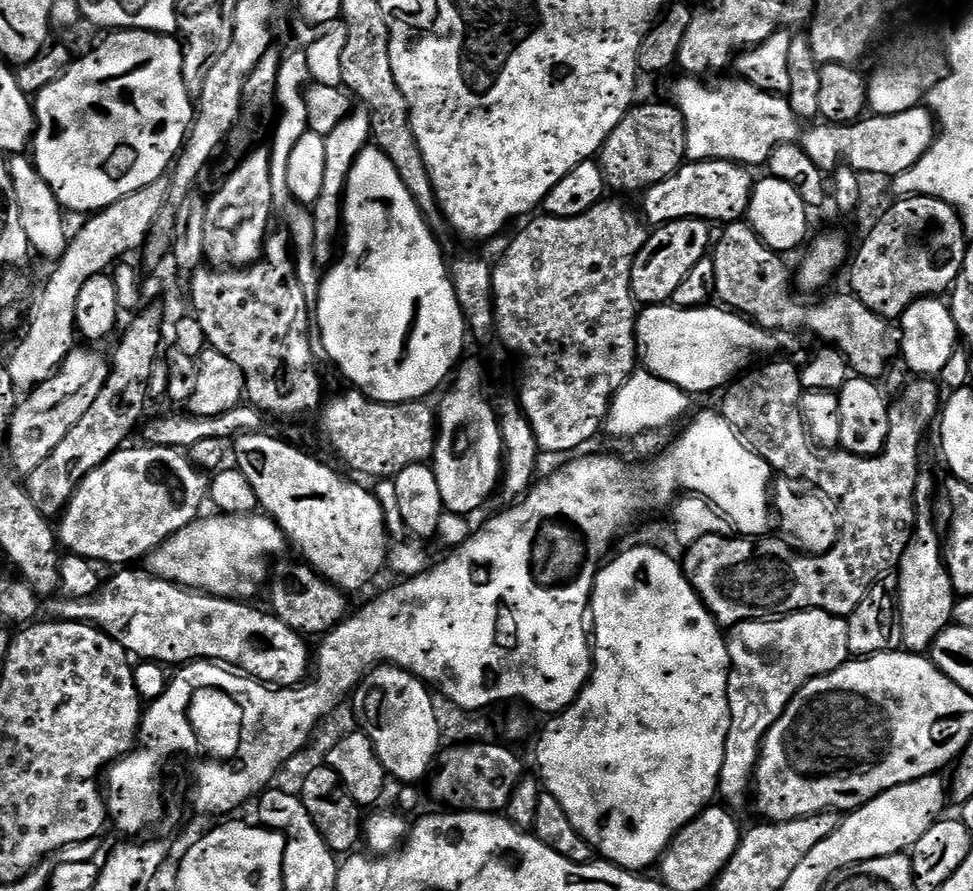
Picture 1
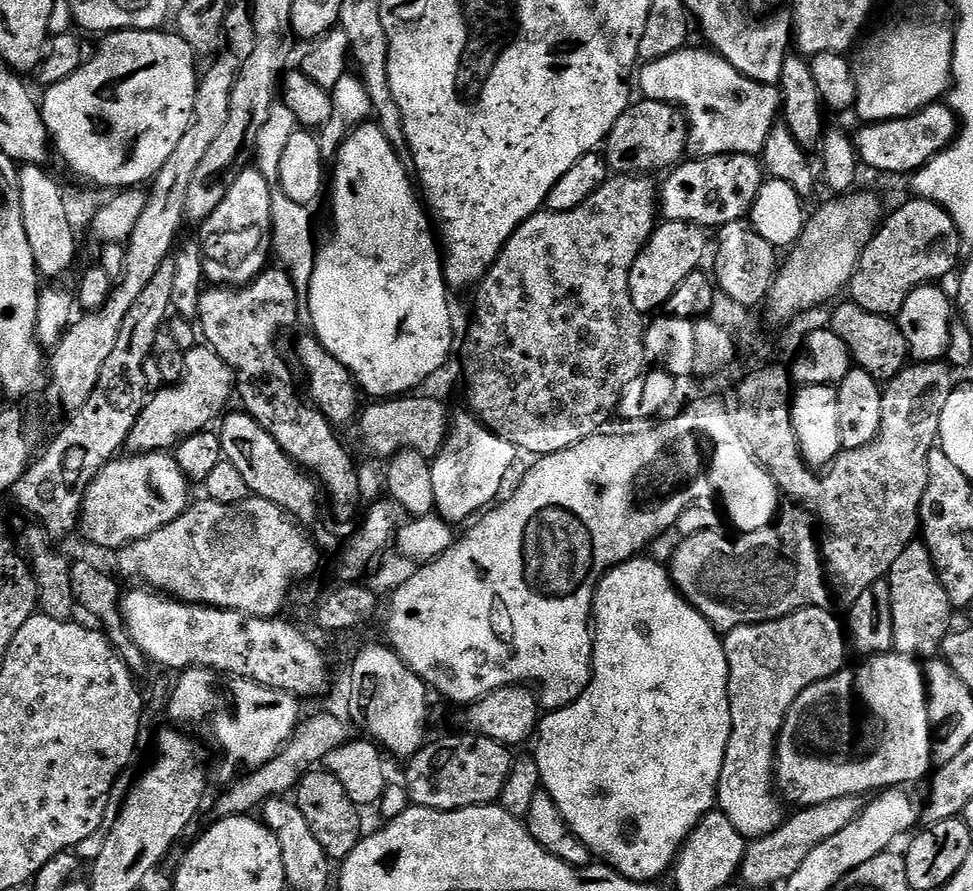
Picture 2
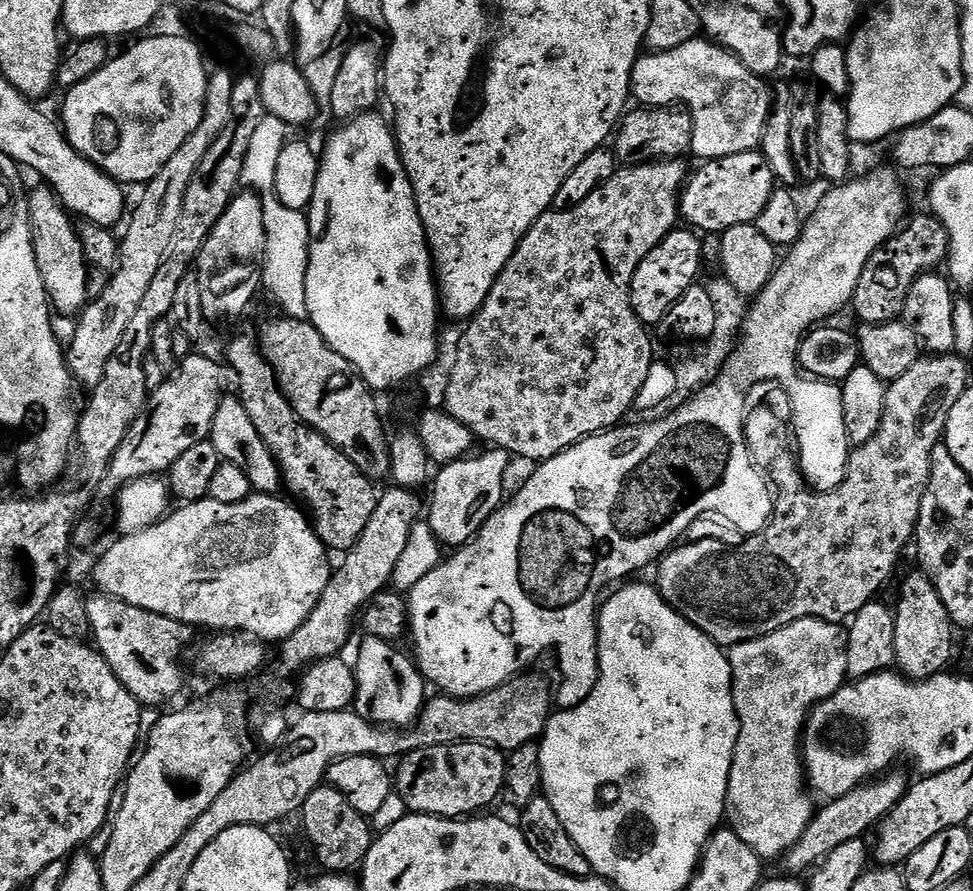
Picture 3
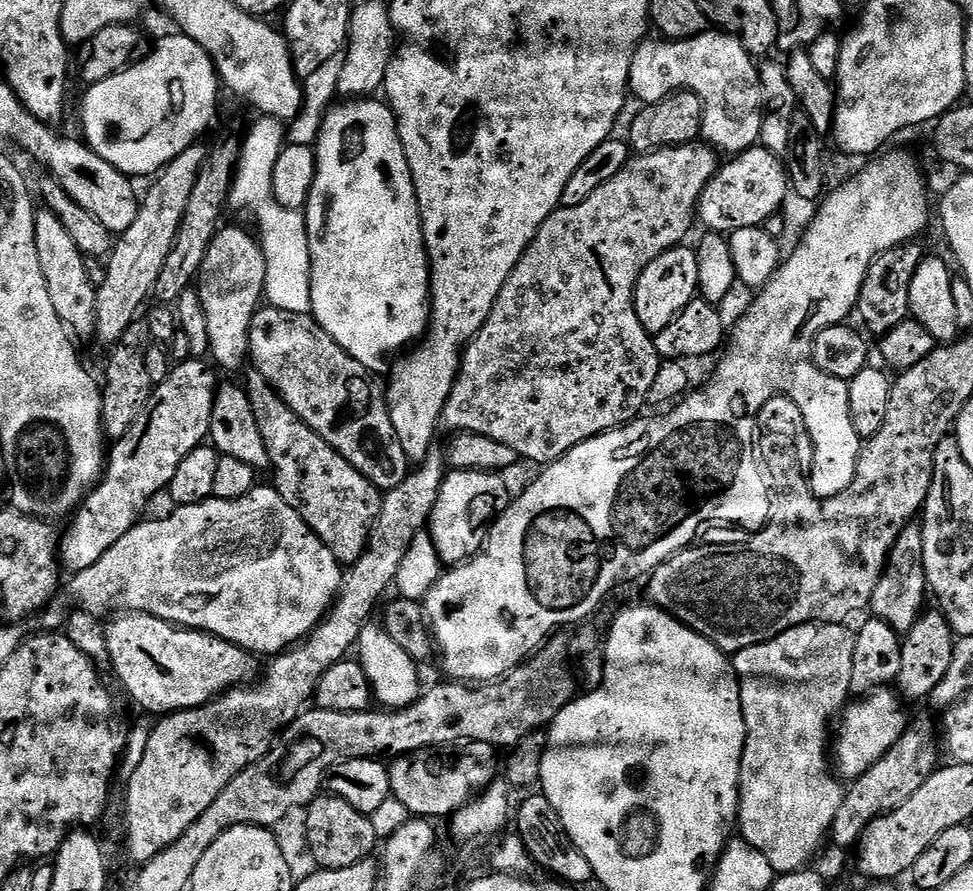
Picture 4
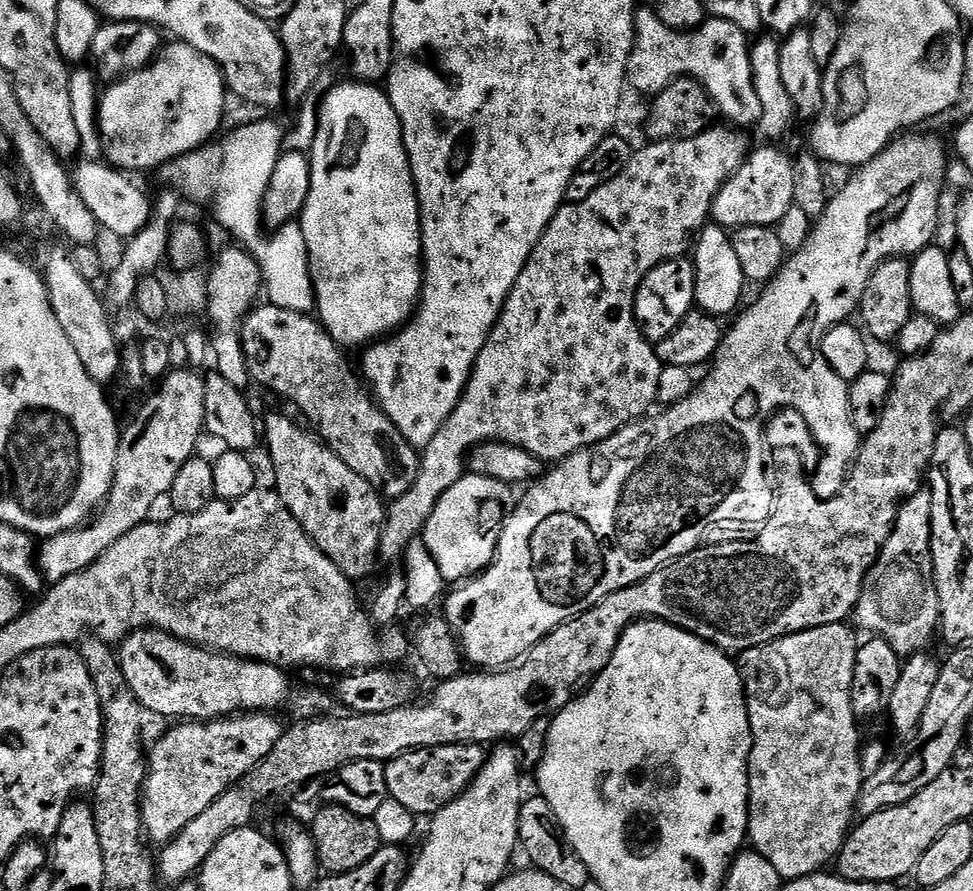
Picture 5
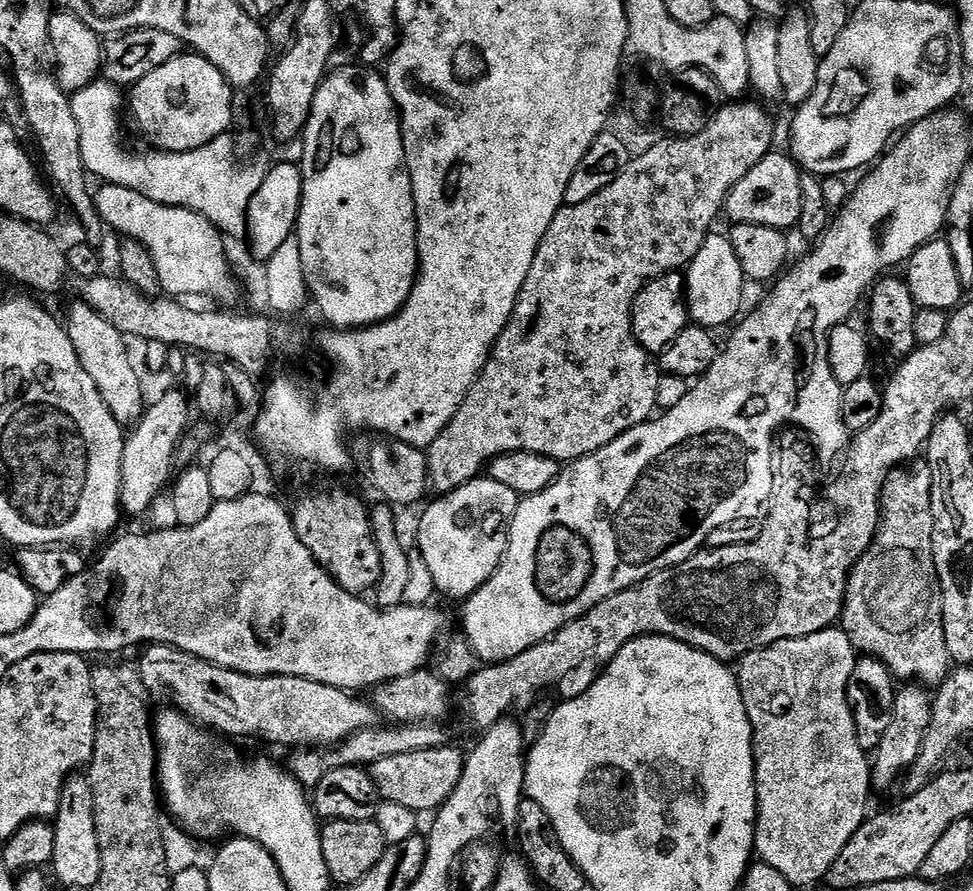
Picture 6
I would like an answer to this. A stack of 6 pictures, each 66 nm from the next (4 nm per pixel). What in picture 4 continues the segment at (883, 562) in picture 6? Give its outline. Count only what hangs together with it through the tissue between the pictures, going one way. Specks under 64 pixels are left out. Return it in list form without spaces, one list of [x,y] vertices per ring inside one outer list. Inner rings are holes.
[[[909,526],[894,542],[888,555],[888,565],[880,575],[878,586],[874,586],[870,612],[875,619],[884,620],[899,634],[909,632],[921,612],[925,611],[924,595],[929,595],[928,579],[924,573],[922,559],[922,534],[919,527]]]

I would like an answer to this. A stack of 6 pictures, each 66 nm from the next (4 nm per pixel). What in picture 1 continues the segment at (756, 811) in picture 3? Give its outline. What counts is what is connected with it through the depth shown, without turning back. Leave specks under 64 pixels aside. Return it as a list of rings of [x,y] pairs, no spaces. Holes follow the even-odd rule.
[[[809,608],[806,612],[791,612],[789,616],[777,616],[770,620],[747,620],[741,624],[731,625],[730,631],[727,633],[728,653],[730,654],[730,662],[732,668],[728,672],[728,701],[730,702],[730,734],[726,738],[726,754],[722,758],[722,774],[720,775],[720,787],[718,796],[725,805],[740,804],[744,800],[744,795],[749,795],[750,781],[755,777],[756,764],[760,761],[760,747],[766,738],[766,734],[770,730],[770,726],[774,726],[774,722],[778,722],[778,718],[783,714],[784,708],[794,698],[796,692],[801,692],[806,686],[806,682],[810,682],[819,676],[830,674],[834,670],[838,670],[838,666],[842,666],[850,658],[848,647],[850,634],[848,633],[848,621],[843,616],[831,616],[828,612],[823,612],[817,608]]]

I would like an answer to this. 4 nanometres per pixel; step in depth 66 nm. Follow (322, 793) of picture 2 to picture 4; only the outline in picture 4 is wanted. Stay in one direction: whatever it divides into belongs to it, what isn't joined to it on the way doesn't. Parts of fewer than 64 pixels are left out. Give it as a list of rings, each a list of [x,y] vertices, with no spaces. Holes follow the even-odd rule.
[[[331,794],[317,795],[303,816],[308,852],[312,855],[312,860],[316,863],[313,865],[317,869],[346,870],[346,866],[354,866],[358,862],[367,860],[377,851],[378,839],[369,817],[354,810],[354,806],[350,806],[350,802],[342,798]]]

